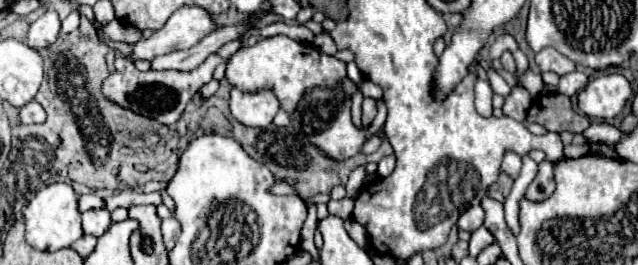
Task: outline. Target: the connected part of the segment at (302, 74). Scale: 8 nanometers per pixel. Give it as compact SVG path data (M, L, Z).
M276 35L276 37L266 37L256 41L254 45L244 43L226 63L226 79L230 85L242 89L242 91L258 91L258 89L276 89L276 97L280 105L292 113L304 91L320 85L320 87L336 87L336 83L342 79L344 81L344 91L352 95L356 91L356 85L348 81L346 77L346 63L338 61L332 55L320 53L312 45L298 43L286 35Z

